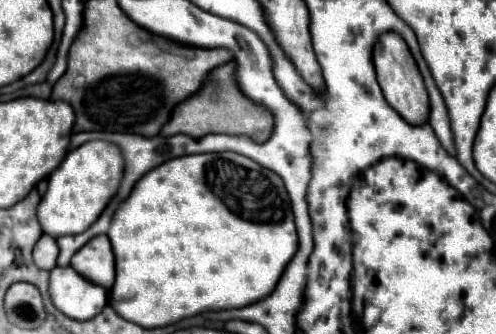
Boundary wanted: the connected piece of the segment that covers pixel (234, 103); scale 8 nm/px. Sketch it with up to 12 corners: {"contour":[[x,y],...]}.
{"contour":[[233,61],[173,107],[159,135],[267,141],[273,117],[239,93]]}

